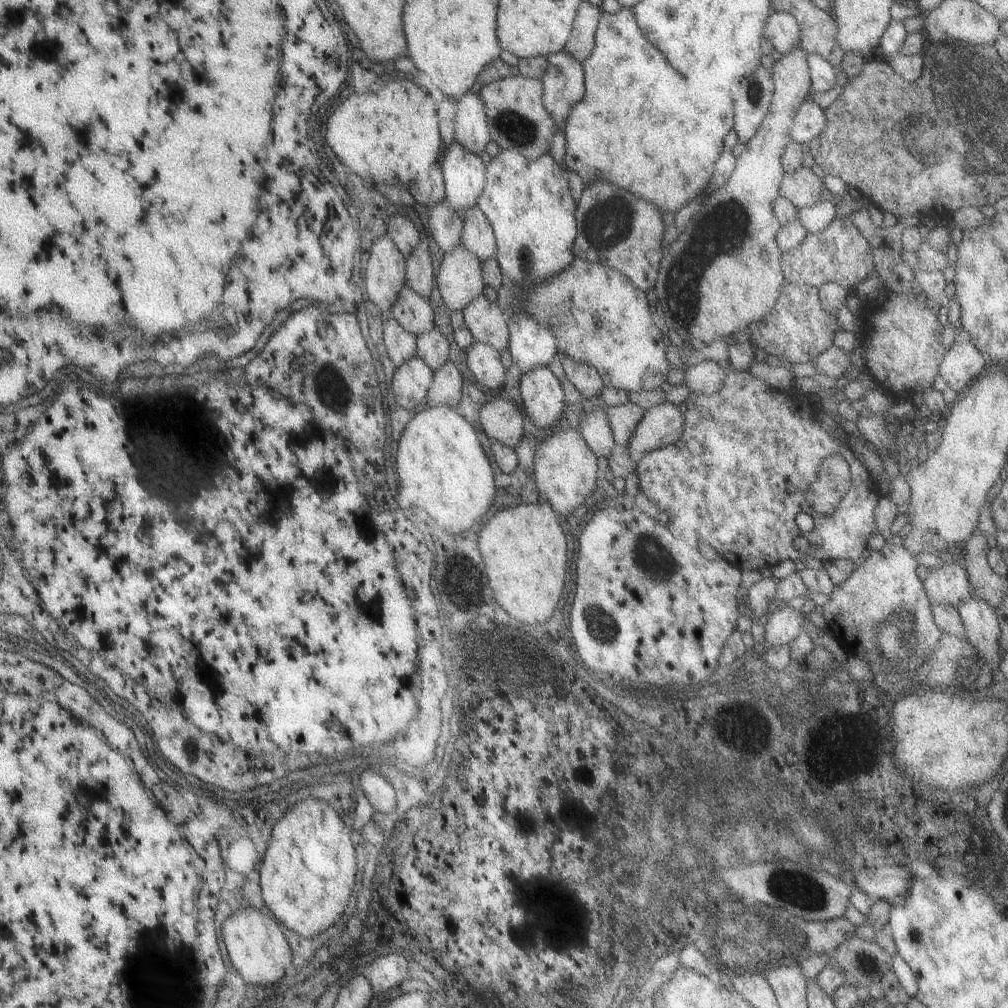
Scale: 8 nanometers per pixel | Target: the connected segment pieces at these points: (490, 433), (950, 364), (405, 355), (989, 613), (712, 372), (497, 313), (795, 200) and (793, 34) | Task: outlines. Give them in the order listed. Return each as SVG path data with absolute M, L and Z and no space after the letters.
M501 389L498 396L491 398L491 402L481 406L478 417L485 436L507 448L515 448L525 438L523 414Z
M959 331L939 362L938 376L946 383L946 387L951 388L957 394L984 370L986 364L985 356L975 348L964 331Z
M385 320L381 326L383 350L397 368L414 355L416 336L406 332L395 320Z
M971 594L967 599L960 601L956 612L968 644L974 648L975 654L989 662L994 670L998 666L997 638L1000 634L994 609Z
M703 360L699 364L684 371L683 383L689 393L701 393L702 395L713 395L724 384L727 370L719 364Z
M477 296L462 309L465 327L474 341L487 344L499 352L508 346L508 329L505 316L496 302Z
M800 167L783 174L778 197L787 200L796 210L820 201L819 193L822 183L809 168Z
M771 11L765 18L761 35L781 54L790 52L800 40L800 31L793 16L780 11Z

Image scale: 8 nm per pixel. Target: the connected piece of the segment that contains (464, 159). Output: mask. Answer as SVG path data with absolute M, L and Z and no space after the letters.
M452 141L444 146L437 164L444 183L443 199L446 203L459 213L476 205L485 181L480 156Z

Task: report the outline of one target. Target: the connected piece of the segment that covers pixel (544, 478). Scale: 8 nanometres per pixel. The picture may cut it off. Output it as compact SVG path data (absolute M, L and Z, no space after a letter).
M577 428L553 430L538 447L534 448L531 480L534 481L540 499L545 499L553 512L560 516L567 516L579 506L585 498L595 491L596 456L587 448Z

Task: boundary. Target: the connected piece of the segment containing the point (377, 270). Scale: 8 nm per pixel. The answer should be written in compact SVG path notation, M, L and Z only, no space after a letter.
M384 233L373 240L365 268L365 292L378 314L390 310L403 284L404 256Z

